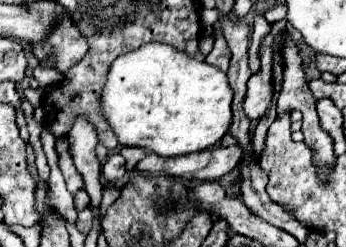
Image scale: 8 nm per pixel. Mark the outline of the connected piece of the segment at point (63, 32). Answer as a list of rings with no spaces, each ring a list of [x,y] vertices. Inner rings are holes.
[[[63,21],[61,25],[63,25],[63,29],[57,27],[49,35],[45,45],[33,47],[33,53],[37,59],[43,59],[49,51],[53,51],[57,55],[57,69],[61,73],[67,73],[77,61],[81,61],[87,55],[89,43],[87,43],[85,35],[77,29],[77,25],[73,25],[71,21]]]

